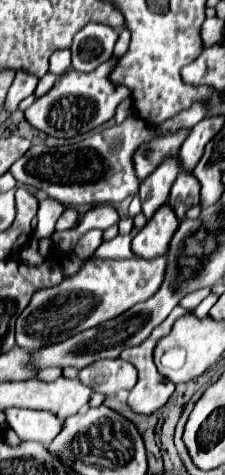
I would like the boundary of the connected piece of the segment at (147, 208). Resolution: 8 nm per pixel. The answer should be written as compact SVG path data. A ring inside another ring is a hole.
M170 159L170 163L162 163L162 167L154 171L154 175L142 181L140 201L142 201L142 213L146 215L146 219L150 219L150 215L154 215L166 203L170 195L170 187L174 185L174 179L178 173L180 173L178 161Z

